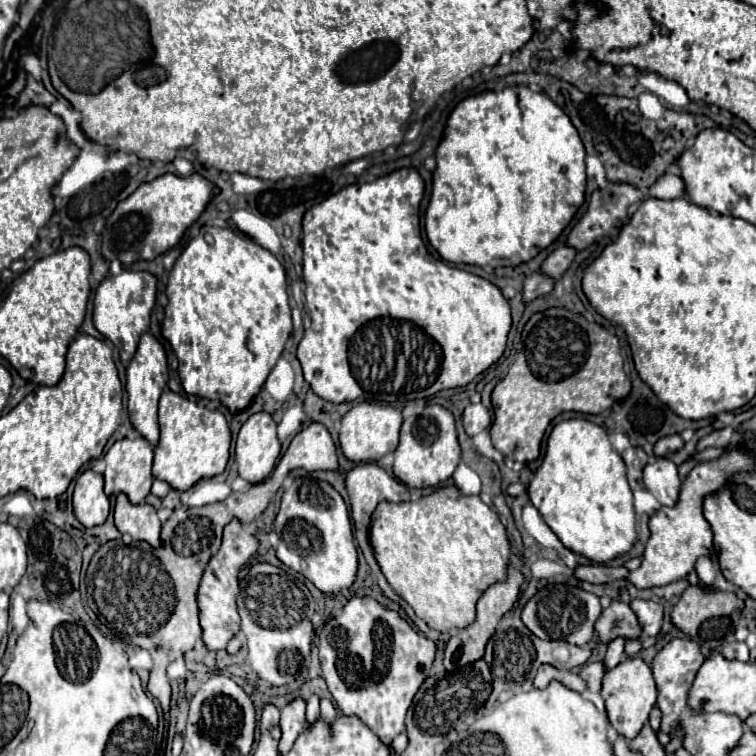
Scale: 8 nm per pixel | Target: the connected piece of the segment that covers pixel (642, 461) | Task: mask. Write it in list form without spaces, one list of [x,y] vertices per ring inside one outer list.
[[[630,446],[628,450],[622,452],[622,460],[624,460],[626,468],[628,468],[628,478],[630,480],[640,480],[644,466],[650,462],[650,456],[642,448]]]

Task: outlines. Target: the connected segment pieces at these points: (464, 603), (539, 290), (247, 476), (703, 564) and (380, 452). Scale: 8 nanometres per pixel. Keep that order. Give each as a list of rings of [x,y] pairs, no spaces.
[[[456,486],[438,488],[416,502],[380,502],[372,514],[370,544],[394,592],[412,606],[418,618],[438,632],[470,626],[476,614],[476,600],[490,584],[506,580],[506,566],[510,560],[508,534],[498,514],[486,506],[480,496],[464,496]]]
[[[542,270],[532,272],[526,280],[524,280],[524,302],[532,302],[538,296],[544,296],[548,292],[552,292],[554,288],[554,278],[544,274]]]
[[[268,412],[252,414],[236,438],[238,474],[250,484],[258,484],[272,472],[278,456],[280,442],[276,438],[276,422]]]
[[[702,556],[702,558],[696,562],[696,572],[698,572],[698,578],[700,578],[704,584],[712,586],[720,570],[718,570],[718,566],[710,560],[710,556]]]
[[[356,404],[344,418],[340,428],[340,448],[352,462],[376,462],[398,448],[398,432],[402,426],[401,410],[388,404]]]

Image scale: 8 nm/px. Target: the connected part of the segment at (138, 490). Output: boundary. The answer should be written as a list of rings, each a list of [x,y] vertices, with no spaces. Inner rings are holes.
[[[138,436],[134,440],[124,438],[124,440],[114,442],[104,456],[106,494],[110,496],[110,494],[122,494],[124,492],[132,504],[140,504],[150,494],[150,486],[154,480],[154,476],[152,476],[152,450],[154,450],[154,446],[142,436]]]

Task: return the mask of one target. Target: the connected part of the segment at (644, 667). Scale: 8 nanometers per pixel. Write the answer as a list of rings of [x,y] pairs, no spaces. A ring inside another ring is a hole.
[[[640,656],[620,662],[616,668],[612,668],[604,674],[602,696],[606,700],[608,718],[610,718],[612,726],[616,728],[616,732],[620,736],[632,740],[642,730],[642,726],[648,722],[648,716],[658,700],[658,688],[656,688],[654,676],[652,676],[652,668]]]

